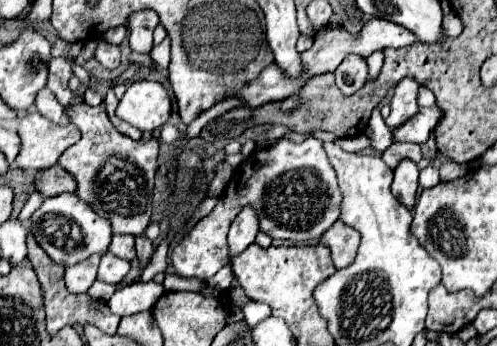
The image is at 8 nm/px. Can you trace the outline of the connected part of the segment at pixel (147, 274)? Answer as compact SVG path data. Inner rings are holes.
M166 234L166 236L163 237L160 245L157 247L151 258L152 261L142 272L140 277L141 281L151 281L157 273L165 272L167 268L167 253L170 244L170 236L172 236L172 234Z

